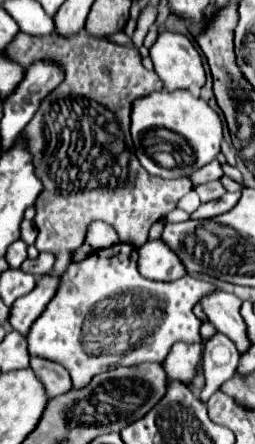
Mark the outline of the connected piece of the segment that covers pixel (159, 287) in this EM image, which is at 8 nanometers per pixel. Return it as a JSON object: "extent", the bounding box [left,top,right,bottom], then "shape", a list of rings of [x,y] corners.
{"extent":[28,242,220,388],"shape":[[[118,242],[110,248],[96,250],[92,252],[86,260],[78,264],[70,264],[68,270],[64,272],[64,280],[56,296],[50,300],[48,308],[42,312],[42,316],[32,324],[30,334],[28,334],[28,350],[30,356],[40,356],[46,360],[54,360],[62,364],[70,376],[72,376],[73,388],[84,388],[92,376],[112,368],[112,366],[126,366],[132,362],[142,364],[142,362],[164,362],[166,354],[170,352],[172,344],[176,342],[198,342],[202,344],[200,336],[200,326],[202,322],[194,316],[192,308],[208,294],[218,292],[220,288],[194,278],[190,274],[182,276],[180,280],[174,282],[156,282],[148,280],[138,272],[138,248],[132,244]]]}

